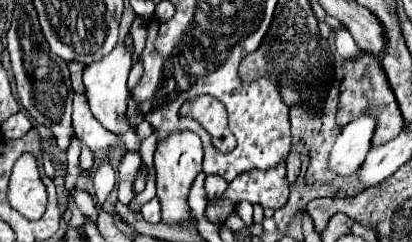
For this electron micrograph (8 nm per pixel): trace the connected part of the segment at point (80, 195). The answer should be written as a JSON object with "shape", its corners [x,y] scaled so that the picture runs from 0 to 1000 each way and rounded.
{"shape":[[[182,781],[182,789],[172,798],[172,822],[177,822],[177,831],[182,831],[182,847],[192,855],[192,872],[197,872],[201,888],[221,897],[221,905],[226,905],[226,921],[235,930],[235,864],[231,864],[231,847],[226,847],[221,806],[216,806],[216,798],[206,798],[206,789]]]}

